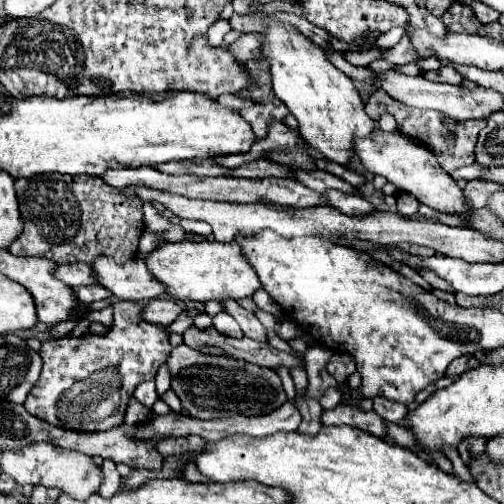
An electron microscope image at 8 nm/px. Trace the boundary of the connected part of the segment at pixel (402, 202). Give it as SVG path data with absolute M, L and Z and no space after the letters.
M407 192L397 194L397 212L399 212L401 216L405 216L405 218L415 216L415 214L417 214L417 204L415 204L415 202L417 202L417 200L415 200L411 194L407 194Z

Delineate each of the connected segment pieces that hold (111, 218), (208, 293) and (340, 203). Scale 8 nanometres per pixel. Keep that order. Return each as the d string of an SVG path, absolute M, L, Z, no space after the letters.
M39 174L39 176L17 180L15 188L17 188L19 210L21 210L25 228L23 228L21 236L11 242L9 250L19 256L41 256L41 258L53 260L55 264L67 264L67 262L87 262L89 264L95 254L109 254L111 258L115 258L115 262L131 260L137 254L139 238L145 230L141 198L125 196L125 206L123 206L123 204L119 204L119 196L109 194L107 188L103 188L103 186L99 188L99 194L97 194L93 178L79 176L79 182L75 178L75 184L79 184L79 192L71 192L71 194L75 194L75 198L73 196L69 198L69 192L67 192L69 184L65 182L65 176Z
M175 242L163 244L161 248L153 250L147 260L147 268L151 274L167 286L167 296L179 302L193 300L193 302L207 302L207 300L225 300L225 298L245 298L251 296L255 290L261 288L255 270L249 262L241 256L241 250L235 242Z
M325 190L323 196L327 200L325 202L327 206L339 210L345 216L369 216L375 212L375 206L359 194L347 194L341 190Z

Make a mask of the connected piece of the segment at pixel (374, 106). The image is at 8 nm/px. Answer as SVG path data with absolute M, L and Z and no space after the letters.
M377 88L369 98L367 98L367 104L365 104L365 110L369 114L371 120L379 120L383 114L391 114L395 120L397 120L397 130L401 130L401 134L421 142L423 146L427 146L439 160L441 168L445 172L451 172L455 168L461 168L461 166L469 166L469 164L475 164L475 154L473 154L473 148L475 148L475 142L477 142L477 134L479 130L485 126L485 120L469 120L469 122L459 122L455 126L455 130L447 130L445 124L443 124L443 114L441 112L433 112L433 110L419 110L419 108L411 108L411 106L403 106L401 102L397 102L395 98L391 98L389 94L383 92L383 88Z

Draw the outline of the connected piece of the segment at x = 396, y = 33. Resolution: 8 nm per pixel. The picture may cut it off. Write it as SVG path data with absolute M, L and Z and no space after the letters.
M394 27L382 34L376 40L376 44L379 48L387 50L396 45L404 35L403 27Z

